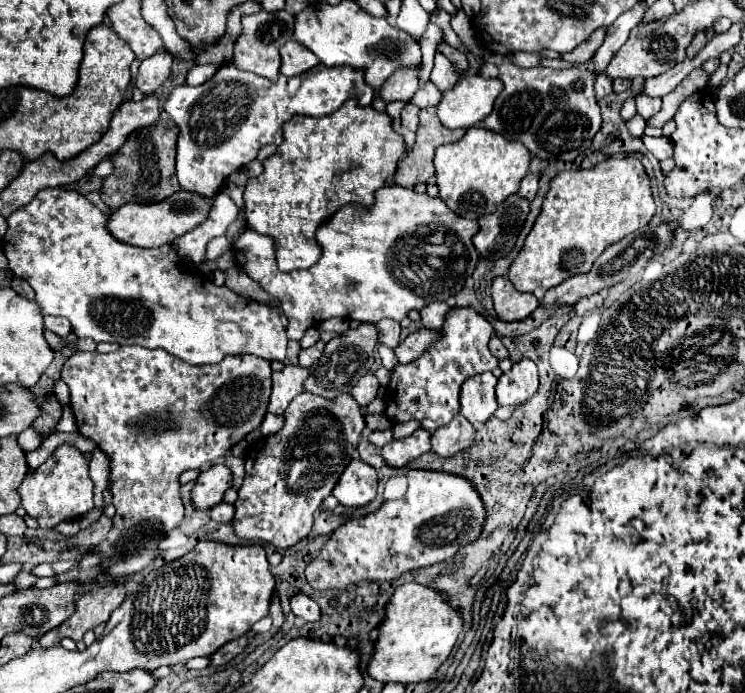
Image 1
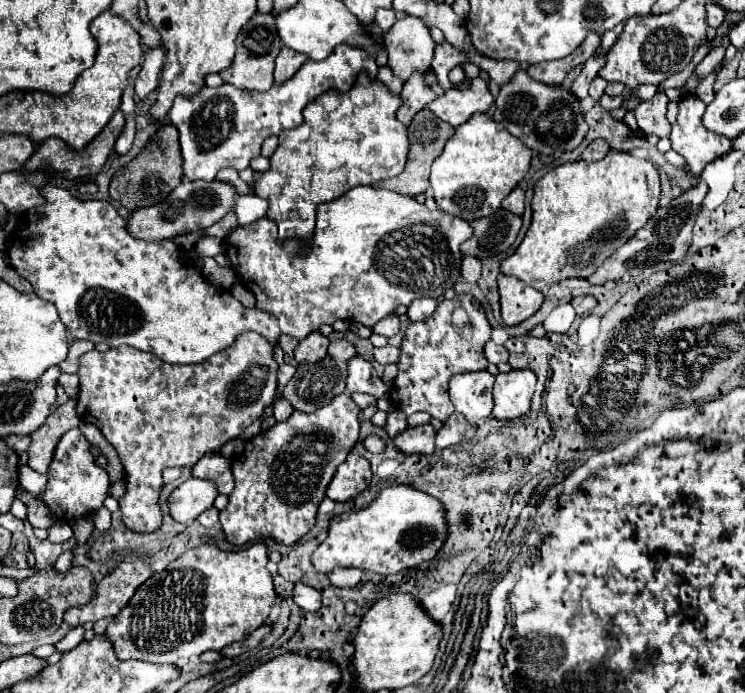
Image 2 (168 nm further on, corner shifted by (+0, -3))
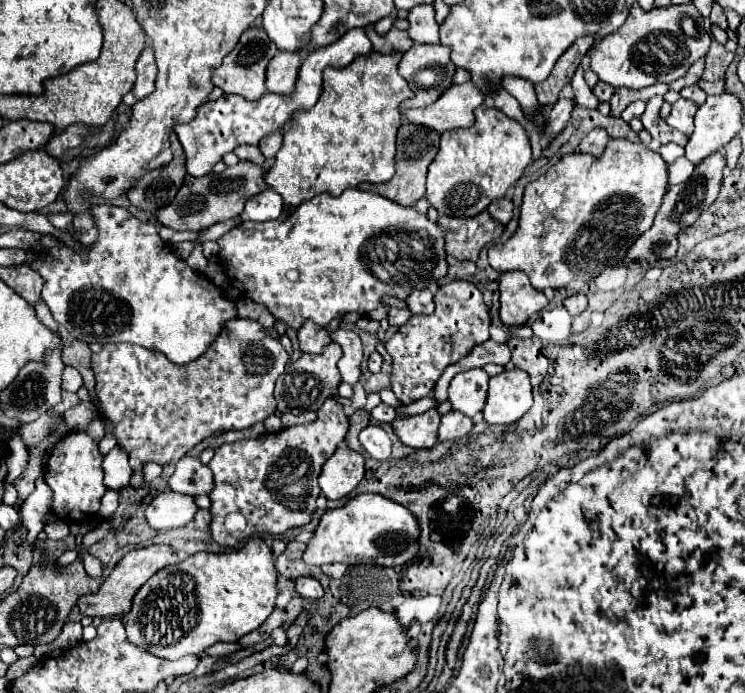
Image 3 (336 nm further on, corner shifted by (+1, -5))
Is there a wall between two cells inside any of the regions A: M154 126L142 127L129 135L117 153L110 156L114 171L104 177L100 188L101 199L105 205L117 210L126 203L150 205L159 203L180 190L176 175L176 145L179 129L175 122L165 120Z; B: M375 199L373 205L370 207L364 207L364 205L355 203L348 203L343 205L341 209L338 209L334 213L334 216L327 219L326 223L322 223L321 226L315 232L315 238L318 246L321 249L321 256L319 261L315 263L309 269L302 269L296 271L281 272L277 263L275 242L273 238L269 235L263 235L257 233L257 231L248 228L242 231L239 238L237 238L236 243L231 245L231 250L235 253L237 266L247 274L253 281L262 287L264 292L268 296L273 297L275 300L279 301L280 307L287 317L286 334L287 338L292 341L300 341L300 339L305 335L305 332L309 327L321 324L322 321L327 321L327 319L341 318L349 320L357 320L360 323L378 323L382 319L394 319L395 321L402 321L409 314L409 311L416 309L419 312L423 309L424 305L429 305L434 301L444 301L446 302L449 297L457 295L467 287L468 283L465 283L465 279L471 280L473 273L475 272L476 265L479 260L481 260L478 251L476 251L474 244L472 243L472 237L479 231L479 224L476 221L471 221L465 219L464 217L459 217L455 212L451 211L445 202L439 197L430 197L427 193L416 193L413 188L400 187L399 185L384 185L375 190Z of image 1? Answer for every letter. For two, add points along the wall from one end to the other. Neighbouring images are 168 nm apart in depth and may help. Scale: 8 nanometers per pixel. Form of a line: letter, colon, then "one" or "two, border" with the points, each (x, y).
A: one
B: one

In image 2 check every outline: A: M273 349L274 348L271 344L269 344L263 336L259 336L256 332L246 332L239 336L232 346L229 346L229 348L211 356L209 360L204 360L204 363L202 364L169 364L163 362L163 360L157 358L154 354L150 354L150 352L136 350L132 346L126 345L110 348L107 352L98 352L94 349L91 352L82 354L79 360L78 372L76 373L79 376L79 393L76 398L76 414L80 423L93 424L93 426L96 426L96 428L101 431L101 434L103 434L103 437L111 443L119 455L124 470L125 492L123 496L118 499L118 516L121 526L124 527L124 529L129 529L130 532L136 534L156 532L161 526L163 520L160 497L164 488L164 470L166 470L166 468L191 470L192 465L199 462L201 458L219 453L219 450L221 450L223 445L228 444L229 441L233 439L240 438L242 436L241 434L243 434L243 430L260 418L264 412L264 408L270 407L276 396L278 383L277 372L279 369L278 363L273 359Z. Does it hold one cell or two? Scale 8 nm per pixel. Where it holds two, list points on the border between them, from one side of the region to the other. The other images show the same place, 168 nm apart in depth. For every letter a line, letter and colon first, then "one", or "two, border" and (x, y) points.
A: one

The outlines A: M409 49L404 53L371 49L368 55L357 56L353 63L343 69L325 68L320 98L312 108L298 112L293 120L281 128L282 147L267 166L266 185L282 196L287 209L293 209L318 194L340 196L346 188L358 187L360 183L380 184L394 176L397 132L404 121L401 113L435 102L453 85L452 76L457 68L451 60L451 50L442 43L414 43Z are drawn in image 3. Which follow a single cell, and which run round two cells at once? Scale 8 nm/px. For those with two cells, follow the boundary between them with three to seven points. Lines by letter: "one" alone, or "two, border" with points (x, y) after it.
A: two, border (403, 53), (398, 63), (398, 70), (407, 82), (412, 96), (400, 105), (402, 111)

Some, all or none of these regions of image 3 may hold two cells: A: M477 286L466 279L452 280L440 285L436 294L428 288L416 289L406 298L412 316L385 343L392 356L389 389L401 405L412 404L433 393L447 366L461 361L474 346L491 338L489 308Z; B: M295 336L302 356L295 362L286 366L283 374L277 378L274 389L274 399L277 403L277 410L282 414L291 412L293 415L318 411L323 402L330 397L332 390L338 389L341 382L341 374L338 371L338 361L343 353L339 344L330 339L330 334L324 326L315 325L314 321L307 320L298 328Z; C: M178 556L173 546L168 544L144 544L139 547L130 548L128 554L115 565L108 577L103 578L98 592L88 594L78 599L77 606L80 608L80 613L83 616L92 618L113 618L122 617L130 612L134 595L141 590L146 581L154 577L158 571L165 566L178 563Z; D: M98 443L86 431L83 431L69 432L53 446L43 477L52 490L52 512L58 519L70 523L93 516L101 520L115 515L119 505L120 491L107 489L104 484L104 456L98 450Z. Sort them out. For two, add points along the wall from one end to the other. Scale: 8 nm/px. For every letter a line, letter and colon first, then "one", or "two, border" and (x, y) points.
A: two, border (433, 294), (433, 309), (427, 314), (414, 313), (412, 315)
B: two, border (331, 341), (320, 352), (302, 353)
C: one
D: two, border (106, 488), (99, 500), (96, 515)

